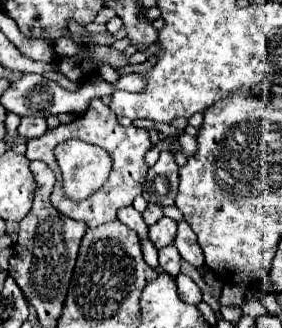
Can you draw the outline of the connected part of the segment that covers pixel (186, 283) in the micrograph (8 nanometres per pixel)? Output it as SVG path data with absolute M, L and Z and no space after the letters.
M179 274L179 276L175 278L175 282L177 282L179 298L181 298L183 302L187 302L187 304L199 304L199 302L201 302L201 290L199 290L199 286L197 286L189 276Z

